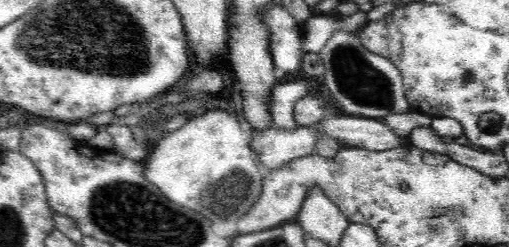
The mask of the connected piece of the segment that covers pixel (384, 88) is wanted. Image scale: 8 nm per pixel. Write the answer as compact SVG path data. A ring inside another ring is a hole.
M359 31L335 33L319 51L325 73L322 82L327 94L346 115L383 119L389 113L408 114L415 111L407 102L401 72L392 61L361 45Z

